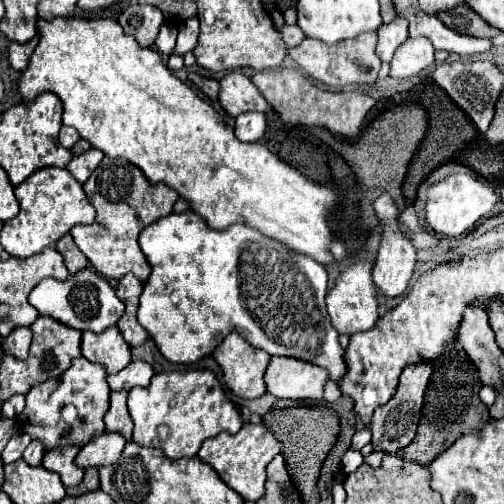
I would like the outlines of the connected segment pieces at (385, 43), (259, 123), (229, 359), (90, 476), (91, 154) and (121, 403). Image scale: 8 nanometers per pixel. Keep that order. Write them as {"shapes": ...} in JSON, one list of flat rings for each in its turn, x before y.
{"shapes":[[[396,17,394,21,382,25,382,27,378,29,378,45,376,45,376,51,378,51,380,61,390,63,394,51,396,51,406,39,408,39,408,23,406,23,406,19]],[[250,111,236,117,236,137,240,141,258,141,264,135,266,129,266,117,264,113]],[[230,333,214,351,216,363,224,371,224,383,242,399,256,399,266,393,264,373,270,355,246,343,238,333]],[[86,469,82,483,80,483,78,487,74,487,72,493,74,493,74,495,82,495,82,493,86,493,86,491,98,491,98,489,100,489,98,471,96,471,96,469]],[[88,149,86,153,82,155,76,155,70,165,68,165,68,171,80,181,80,183,86,183,86,179,92,175,92,171,98,167,98,163,102,163,104,159,104,153,98,151,98,149]],[[126,391,110,395,110,411,106,413,104,423,106,423,106,431,120,433,126,441,132,441,132,419,128,415,126,397,128,397]]]}

